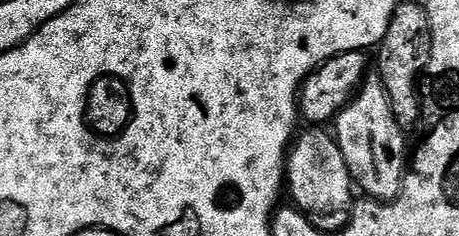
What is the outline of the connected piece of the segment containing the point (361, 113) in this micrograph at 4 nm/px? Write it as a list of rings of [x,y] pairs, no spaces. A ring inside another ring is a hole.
[[[368,75],[363,81],[363,87],[347,105],[339,111],[333,121],[333,135],[341,146],[341,154],[345,154],[345,166],[349,166],[349,174],[352,181],[363,191],[364,197],[380,202],[394,200],[403,188],[403,177],[409,171],[409,148],[407,152],[407,140],[405,130],[393,118],[393,106],[389,106],[389,98],[383,89],[383,83],[378,75]]]

